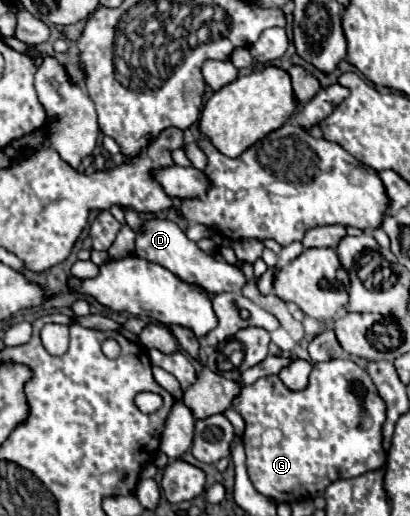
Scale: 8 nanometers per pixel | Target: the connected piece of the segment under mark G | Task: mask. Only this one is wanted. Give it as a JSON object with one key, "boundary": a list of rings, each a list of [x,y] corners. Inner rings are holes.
{"boundary":[[[352,360],[314,364],[306,390],[286,390],[278,376],[260,378],[242,388],[234,410],[246,420],[246,468],[254,488],[276,500],[316,498],[338,478],[356,478],[386,464],[382,426],[386,402]]]}

